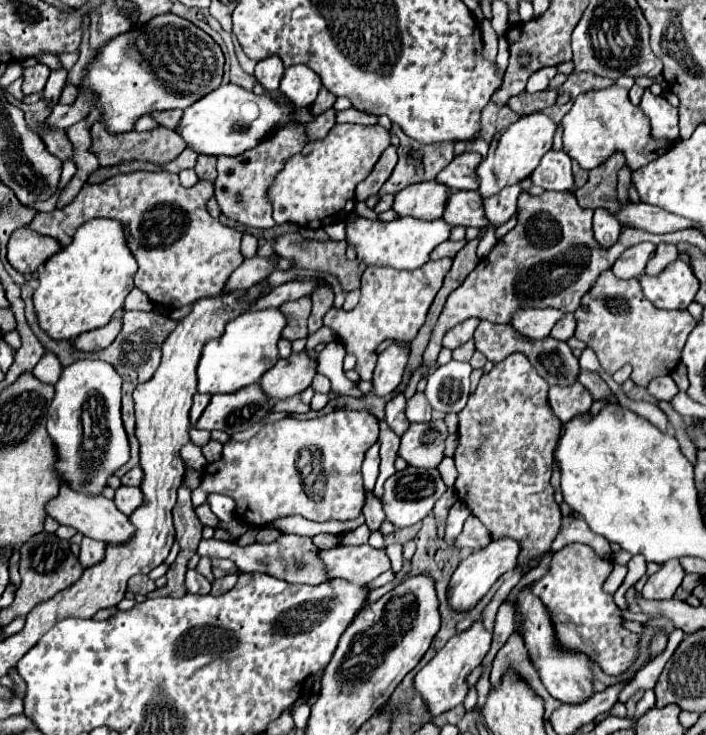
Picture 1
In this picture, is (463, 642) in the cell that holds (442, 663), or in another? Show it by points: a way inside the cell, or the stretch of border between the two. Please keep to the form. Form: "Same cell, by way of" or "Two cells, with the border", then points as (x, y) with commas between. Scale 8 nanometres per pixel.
Same cell, by way of (452, 666)

